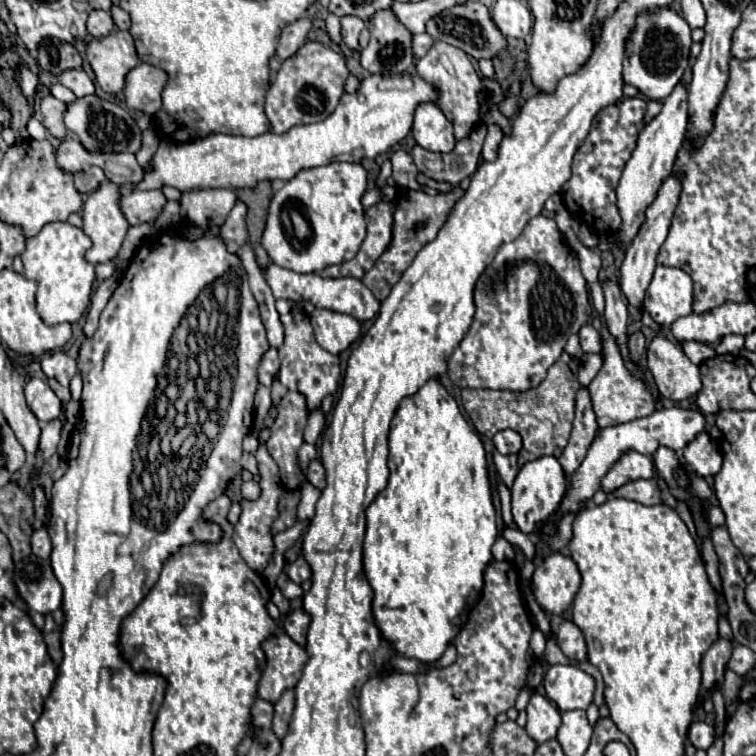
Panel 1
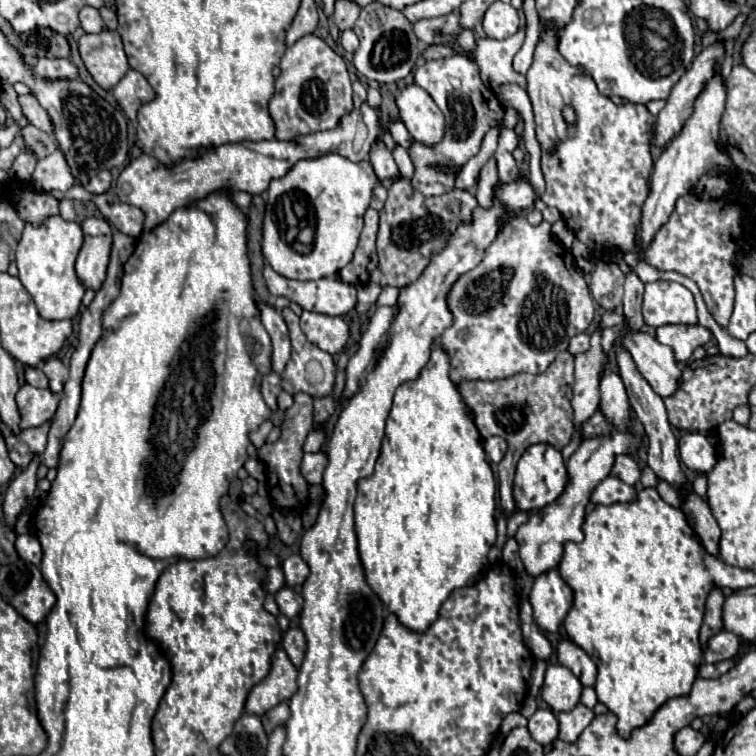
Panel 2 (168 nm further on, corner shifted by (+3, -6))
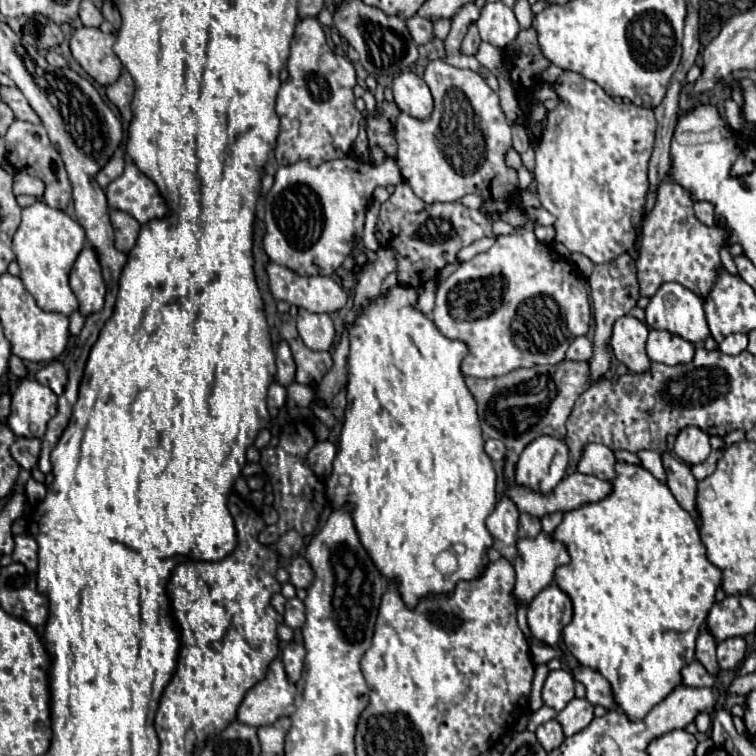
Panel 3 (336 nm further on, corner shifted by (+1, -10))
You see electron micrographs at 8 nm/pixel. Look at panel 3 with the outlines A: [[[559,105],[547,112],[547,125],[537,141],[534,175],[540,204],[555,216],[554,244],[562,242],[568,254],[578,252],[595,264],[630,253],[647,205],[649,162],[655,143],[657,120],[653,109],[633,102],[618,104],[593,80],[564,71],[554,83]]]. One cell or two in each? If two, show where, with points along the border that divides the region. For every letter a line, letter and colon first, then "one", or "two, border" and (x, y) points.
A: one

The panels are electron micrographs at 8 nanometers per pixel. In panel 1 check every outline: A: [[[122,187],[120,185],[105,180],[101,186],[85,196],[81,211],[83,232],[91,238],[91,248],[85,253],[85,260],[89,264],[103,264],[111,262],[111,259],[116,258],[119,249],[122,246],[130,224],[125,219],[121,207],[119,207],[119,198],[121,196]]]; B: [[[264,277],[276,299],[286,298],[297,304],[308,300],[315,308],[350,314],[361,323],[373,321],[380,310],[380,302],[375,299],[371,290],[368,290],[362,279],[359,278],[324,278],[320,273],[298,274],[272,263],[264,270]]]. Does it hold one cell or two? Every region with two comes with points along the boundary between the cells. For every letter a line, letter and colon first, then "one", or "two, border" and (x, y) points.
A: one
B: one

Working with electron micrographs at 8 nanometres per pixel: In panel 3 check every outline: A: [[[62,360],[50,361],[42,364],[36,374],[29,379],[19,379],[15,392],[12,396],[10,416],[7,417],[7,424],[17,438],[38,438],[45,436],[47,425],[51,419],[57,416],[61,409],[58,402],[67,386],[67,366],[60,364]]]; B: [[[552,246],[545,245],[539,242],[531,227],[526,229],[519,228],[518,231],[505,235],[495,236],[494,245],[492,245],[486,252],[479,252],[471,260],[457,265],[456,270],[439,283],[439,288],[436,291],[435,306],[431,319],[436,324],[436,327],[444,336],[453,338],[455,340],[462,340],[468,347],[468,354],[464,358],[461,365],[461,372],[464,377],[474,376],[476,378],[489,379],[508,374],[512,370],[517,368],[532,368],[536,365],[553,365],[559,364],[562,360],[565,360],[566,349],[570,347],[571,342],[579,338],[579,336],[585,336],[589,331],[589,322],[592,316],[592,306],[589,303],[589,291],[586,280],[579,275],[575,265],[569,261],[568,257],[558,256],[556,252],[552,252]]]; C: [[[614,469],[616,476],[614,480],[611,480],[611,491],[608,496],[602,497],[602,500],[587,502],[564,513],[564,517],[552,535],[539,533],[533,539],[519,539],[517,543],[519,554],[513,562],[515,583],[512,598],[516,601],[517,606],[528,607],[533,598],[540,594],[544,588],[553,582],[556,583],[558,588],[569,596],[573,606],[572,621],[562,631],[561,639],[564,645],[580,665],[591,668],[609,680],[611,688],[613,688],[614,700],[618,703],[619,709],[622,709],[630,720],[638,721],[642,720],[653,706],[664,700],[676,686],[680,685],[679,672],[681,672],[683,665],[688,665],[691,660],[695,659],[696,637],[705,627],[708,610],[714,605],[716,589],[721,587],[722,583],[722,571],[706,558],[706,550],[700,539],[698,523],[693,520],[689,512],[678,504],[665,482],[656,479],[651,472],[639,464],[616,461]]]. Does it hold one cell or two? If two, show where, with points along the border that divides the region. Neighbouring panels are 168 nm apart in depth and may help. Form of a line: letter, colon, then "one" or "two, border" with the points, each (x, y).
A: two, border (33, 376), (36, 380), (47, 385), (60, 398)
B: one
C: two, border (551, 537), (565, 547), (569, 556), (569, 561), (560, 565), (553, 572), (554, 581)

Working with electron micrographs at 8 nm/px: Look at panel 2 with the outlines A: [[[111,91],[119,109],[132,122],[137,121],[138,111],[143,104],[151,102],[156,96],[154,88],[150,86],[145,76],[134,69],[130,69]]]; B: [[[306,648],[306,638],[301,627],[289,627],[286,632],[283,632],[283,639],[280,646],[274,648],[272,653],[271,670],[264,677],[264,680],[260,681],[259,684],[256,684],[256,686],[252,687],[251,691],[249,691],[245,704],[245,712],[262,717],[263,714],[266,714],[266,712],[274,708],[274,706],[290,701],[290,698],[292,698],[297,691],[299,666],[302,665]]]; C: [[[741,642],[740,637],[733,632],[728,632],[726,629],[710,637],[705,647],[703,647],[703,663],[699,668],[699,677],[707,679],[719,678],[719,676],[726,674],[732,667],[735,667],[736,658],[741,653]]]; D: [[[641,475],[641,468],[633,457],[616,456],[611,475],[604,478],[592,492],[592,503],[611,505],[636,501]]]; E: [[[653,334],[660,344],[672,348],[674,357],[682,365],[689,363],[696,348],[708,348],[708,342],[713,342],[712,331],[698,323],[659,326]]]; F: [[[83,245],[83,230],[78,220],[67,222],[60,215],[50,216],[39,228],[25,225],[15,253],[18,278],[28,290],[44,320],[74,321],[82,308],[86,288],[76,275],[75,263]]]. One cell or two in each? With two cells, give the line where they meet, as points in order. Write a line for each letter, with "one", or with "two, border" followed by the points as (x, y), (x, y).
A: one
B: two, border (280, 645), (290, 661), (298, 669)
C: two, border (735, 658), (730, 656), (716, 663), (703, 663)
D: two, border (611, 475), (624, 482), (637, 487)
E: one
F: one

